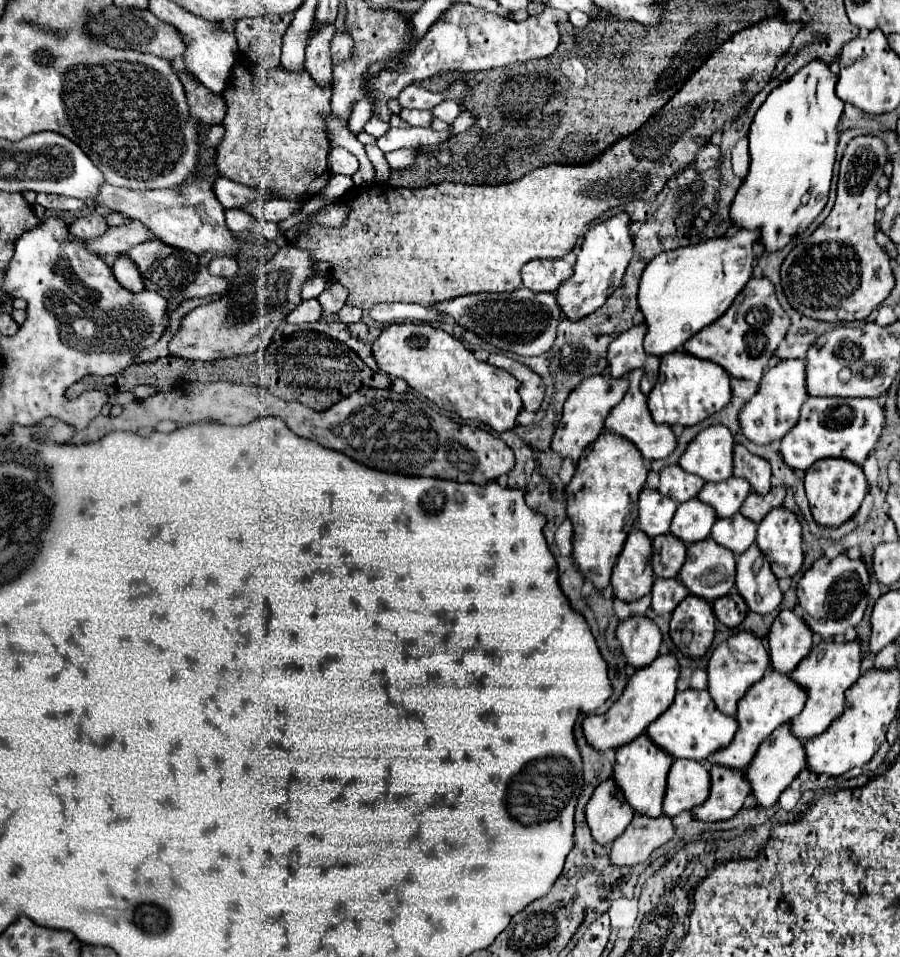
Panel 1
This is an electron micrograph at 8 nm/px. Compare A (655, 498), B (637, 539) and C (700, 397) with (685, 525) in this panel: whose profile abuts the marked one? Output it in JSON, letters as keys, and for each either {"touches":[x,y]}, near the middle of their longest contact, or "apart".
{"A":{"touches":[673,517]},"B":"apart","C":"apart"}

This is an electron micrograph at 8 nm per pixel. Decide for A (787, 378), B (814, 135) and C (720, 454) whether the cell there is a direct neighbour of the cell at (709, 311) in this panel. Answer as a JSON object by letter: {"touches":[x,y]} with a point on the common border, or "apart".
{"A":"apart","B":{"touches":[753,228]},"C":"apart"}

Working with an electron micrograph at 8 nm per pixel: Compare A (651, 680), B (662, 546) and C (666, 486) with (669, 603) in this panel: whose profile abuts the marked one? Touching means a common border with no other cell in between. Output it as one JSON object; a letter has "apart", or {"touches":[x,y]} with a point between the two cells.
{"A":"apart","B":{"touches":[666,577]},"C":"apart"}

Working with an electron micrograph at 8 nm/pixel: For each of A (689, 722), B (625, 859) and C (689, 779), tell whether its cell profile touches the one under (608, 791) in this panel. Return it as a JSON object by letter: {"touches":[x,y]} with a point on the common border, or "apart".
{"A":"apart","B":{"touches":[623,830]},"C":"apart"}

